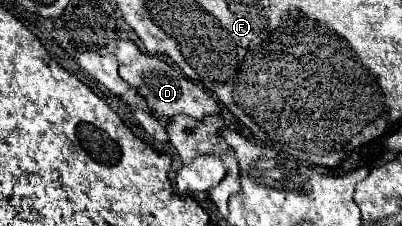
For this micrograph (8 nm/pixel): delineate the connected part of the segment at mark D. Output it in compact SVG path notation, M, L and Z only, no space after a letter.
M111 41L107 47L101 49L101 53L109 53L119 61L119 77L127 81L147 101L149 111L157 119L173 117L179 113L191 115L195 119L203 119L205 115L219 115L219 105L209 93L205 93L199 83L193 83L179 69L167 65L163 59L141 53L133 41Z

